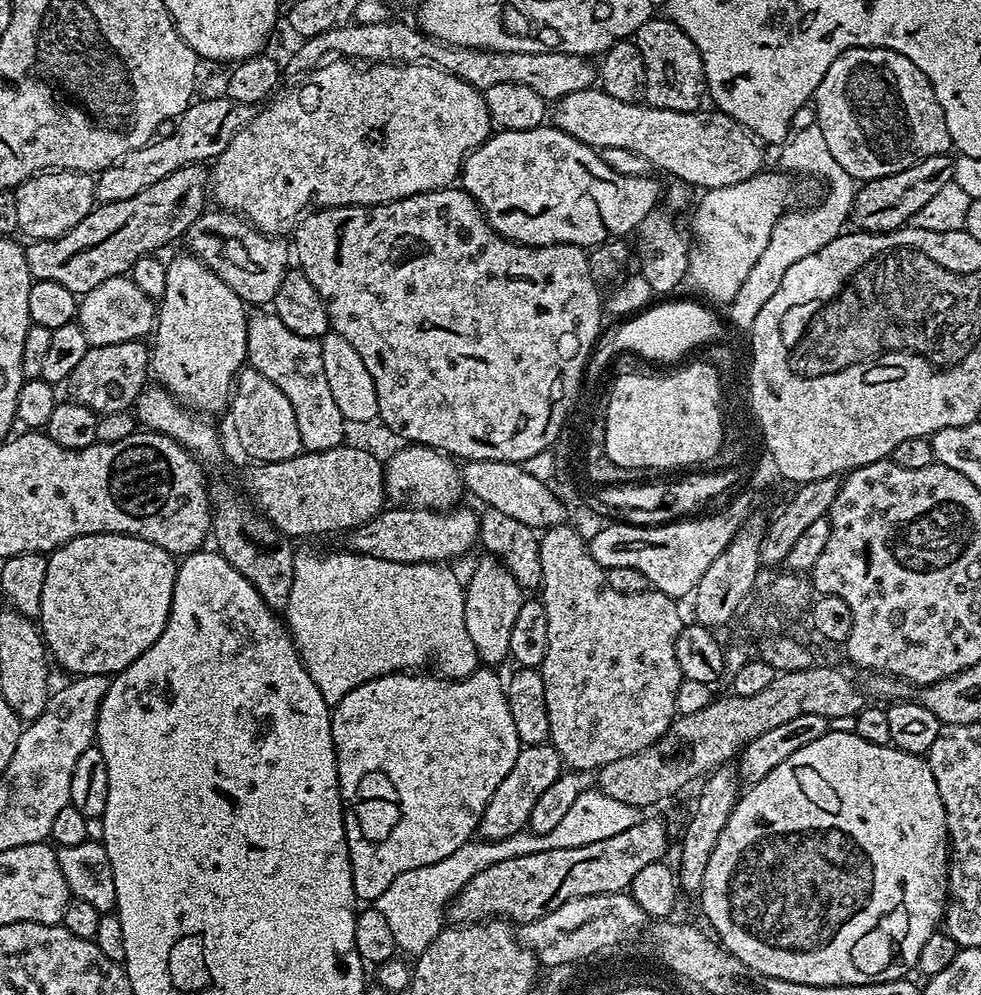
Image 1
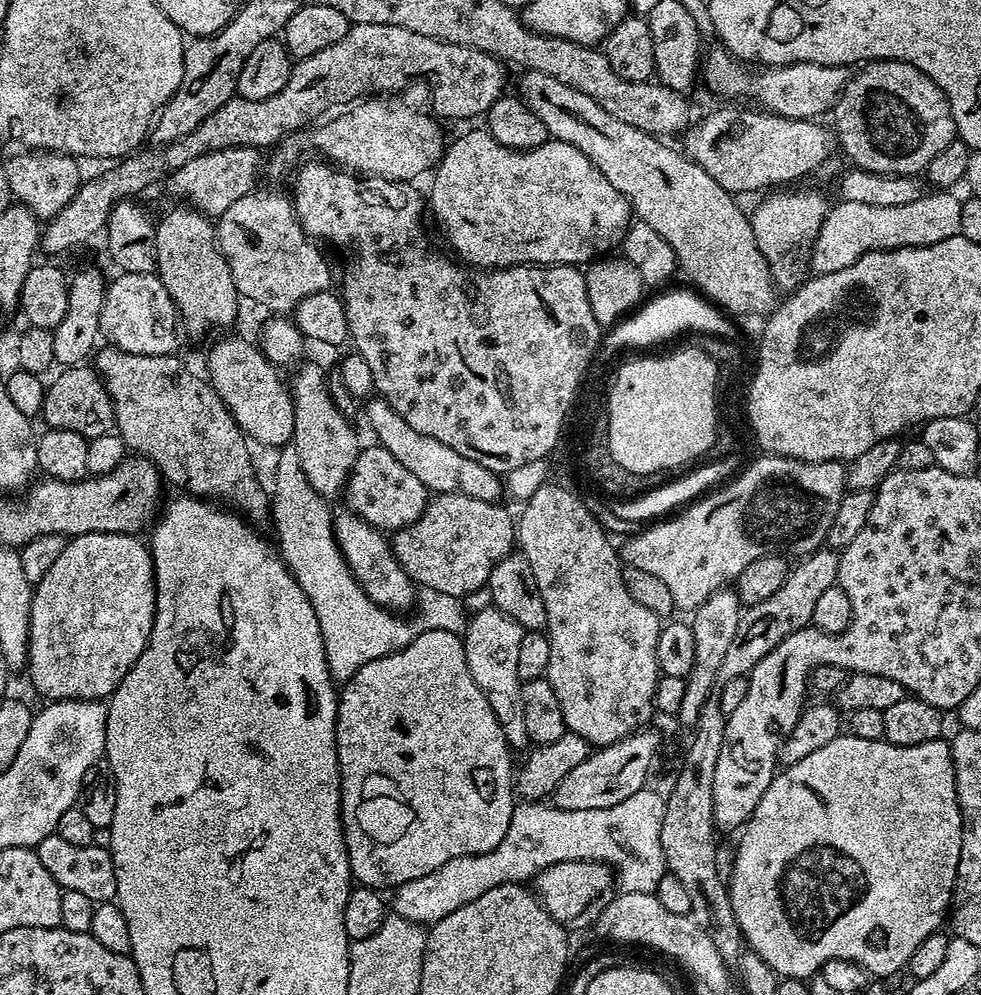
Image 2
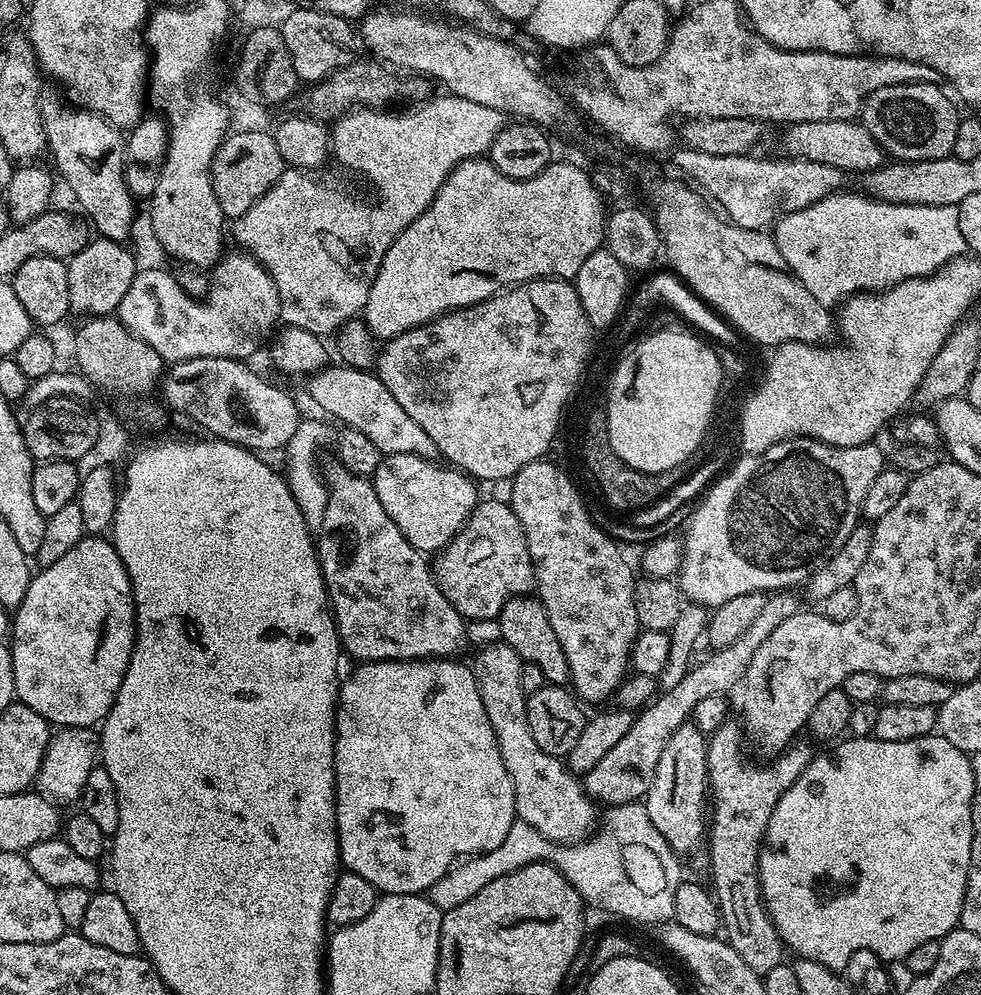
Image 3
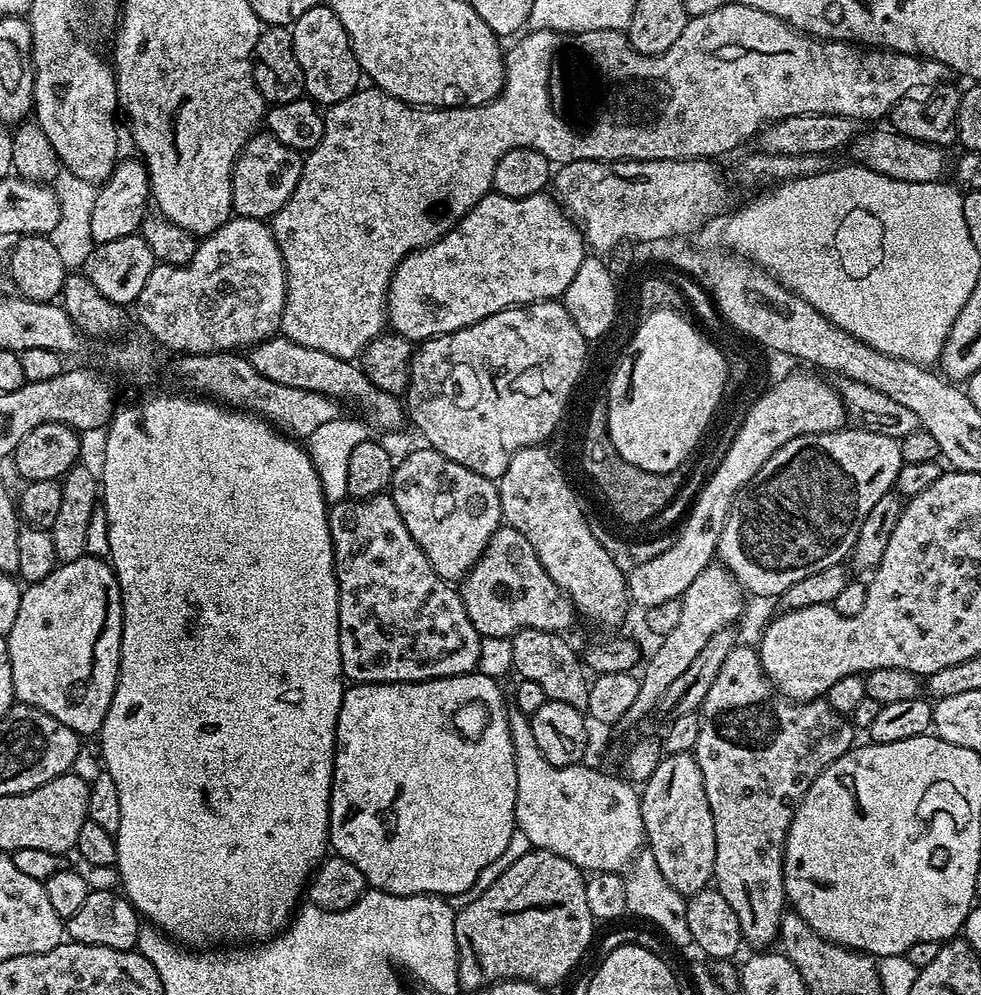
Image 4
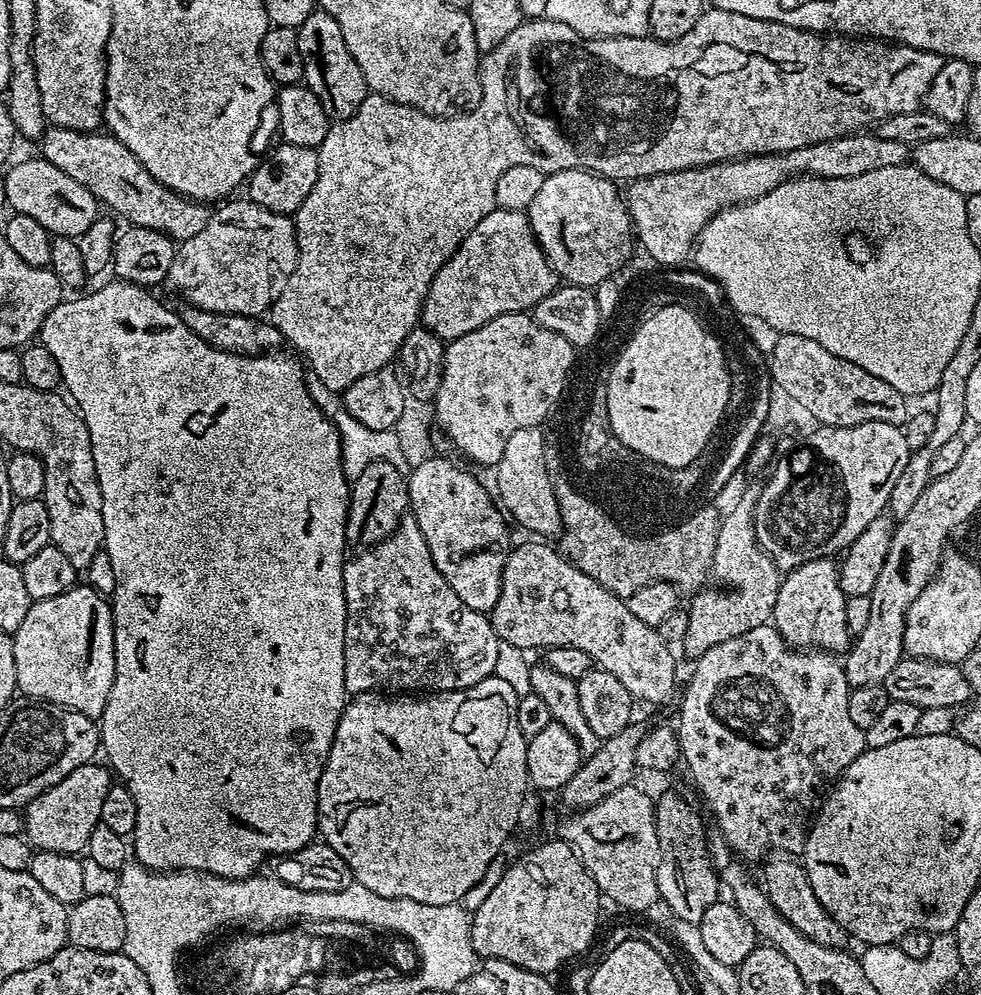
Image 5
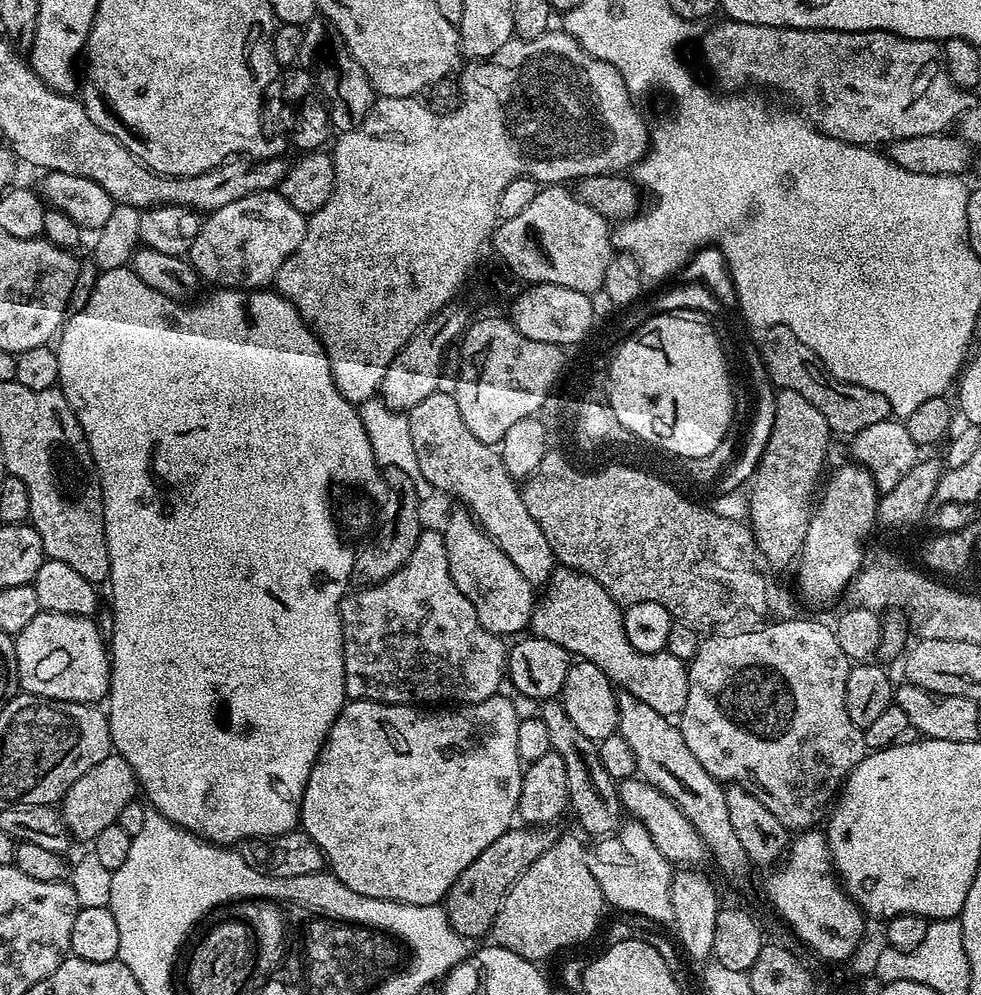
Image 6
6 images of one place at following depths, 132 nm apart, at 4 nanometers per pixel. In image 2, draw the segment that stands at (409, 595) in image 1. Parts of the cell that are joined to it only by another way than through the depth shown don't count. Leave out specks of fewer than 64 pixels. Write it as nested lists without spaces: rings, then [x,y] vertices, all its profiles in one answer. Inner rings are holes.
[[[285,446],[279,449],[278,455],[280,456],[276,460],[276,473],[272,476],[272,488],[270,496],[270,520],[271,523],[276,523],[276,536],[280,539],[278,543],[279,553],[282,555],[282,559],[288,569],[292,571],[292,576],[298,582],[298,586],[302,586],[302,594],[306,594],[306,598],[310,602],[310,606],[314,606],[314,614],[318,616],[318,630],[322,634],[322,646],[326,650],[326,662],[328,663],[328,669],[332,675],[333,681],[343,682],[349,680],[354,674],[358,674],[358,670],[362,670],[362,666],[366,666],[366,662],[374,662],[374,658],[382,658],[383,656],[389,656],[394,654],[398,650],[402,650],[409,642],[418,634],[422,634],[426,630],[450,630],[457,634],[463,633],[464,629],[467,628],[469,617],[464,616],[464,608],[462,605],[461,597],[451,596],[450,594],[442,594],[438,590],[430,590],[429,588],[423,589],[416,597],[416,603],[414,605],[414,613],[416,617],[413,620],[404,620],[403,615],[395,612],[388,611],[387,608],[379,608],[377,604],[372,601],[371,598],[362,590],[362,586],[354,578],[354,574],[348,568],[348,563],[344,561],[344,555],[340,552],[340,547],[336,541],[336,533],[334,531],[334,512],[333,509],[328,509],[329,501],[325,497],[321,496],[319,492],[316,492],[310,486],[310,482],[306,478],[306,474],[302,474],[302,462],[298,462],[298,450],[291,446]]]

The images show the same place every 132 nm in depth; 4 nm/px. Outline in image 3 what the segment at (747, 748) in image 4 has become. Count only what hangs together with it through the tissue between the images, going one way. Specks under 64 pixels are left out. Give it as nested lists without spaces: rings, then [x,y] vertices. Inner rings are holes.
[[[735,722],[718,726],[718,730],[707,737],[710,831],[706,844],[708,842],[708,864],[712,867],[710,888],[720,907],[723,931],[728,931],[728,945],[738,950],[738,958],[763,978],[774,966],[785,963],[786,949],[764,905],[760,889],[760,849],[778,798],[782,798],[806,766],[810,766],[814,749],[811,743],[796,742],[769,759],[772,760],[769,764],[751,764],[744,757],[744,740],[746,744],[745,733]]]

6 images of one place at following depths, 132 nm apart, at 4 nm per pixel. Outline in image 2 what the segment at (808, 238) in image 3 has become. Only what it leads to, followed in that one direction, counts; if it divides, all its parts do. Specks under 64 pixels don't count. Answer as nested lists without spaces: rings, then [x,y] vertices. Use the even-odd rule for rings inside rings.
[[[932,190],[906,206],[866,206],[866,202],[840,200],[828,209],[812,247],[810,268],[813,273],[833,272],[853,264],[862,254],[886,248],[909,248],[942,242],[960,235],[962,200],[952,190]]]

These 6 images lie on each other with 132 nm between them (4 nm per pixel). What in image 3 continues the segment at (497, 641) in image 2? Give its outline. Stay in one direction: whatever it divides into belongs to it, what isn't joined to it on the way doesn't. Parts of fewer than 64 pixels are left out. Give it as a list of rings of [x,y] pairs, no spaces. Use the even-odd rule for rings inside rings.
[[[503,642],[495,643],[486,645],[477,654],[474,671],[476,684],[482,694],[482,706],[486,706],[486,718],[490,718],[490,726],[494,730],[494,738],[498,742],[498,750],[506,766],[506,774],[510,774],[510,782],[514,786],[516,815],[522,822],[534,826],[538,834],[553,840],[556,844],[578,844],[593,835],[597,827],[595,826],[597,805],[585,792],[581,777],[569,770],[561,757],[546,754],[546,750],[542,750],[542,746],[534,742],[534,734],[530,734],[528,721],[528,702],[522,690],[522,661],[510,645]]]

